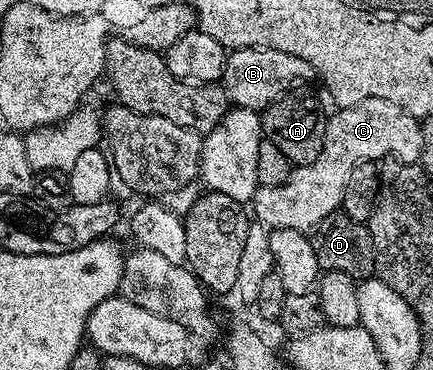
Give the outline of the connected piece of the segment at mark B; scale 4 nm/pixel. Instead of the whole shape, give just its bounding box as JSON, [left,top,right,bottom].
[221,48,313,110]

